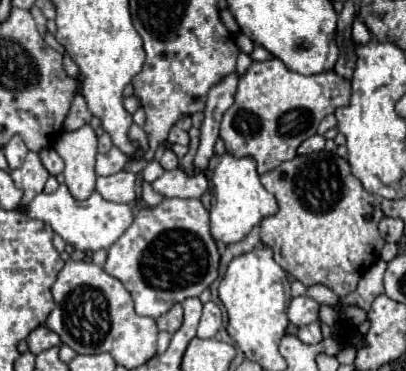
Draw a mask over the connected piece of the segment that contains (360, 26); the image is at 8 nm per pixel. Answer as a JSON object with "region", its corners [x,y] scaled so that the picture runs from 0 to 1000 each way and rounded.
{"region":[[[877,46],[877,57],[872,57],[872,73],[867,73],[867,100],[872,100],[872,111],[882,116],[882,121],[906,121],[911,111],[916,111],[916,94],[911,94],[911,84],[901,78],[901,67]]]}

